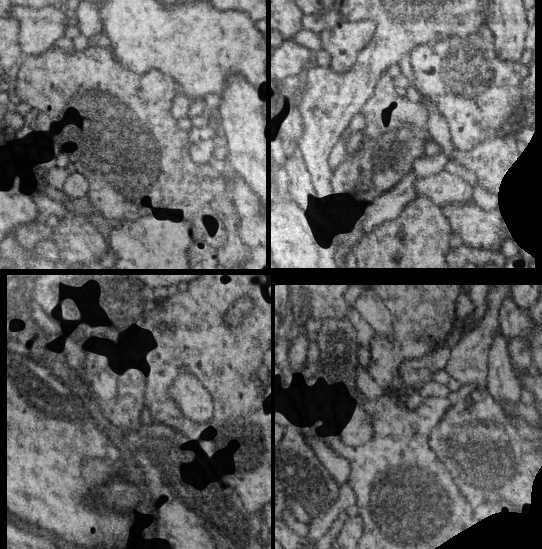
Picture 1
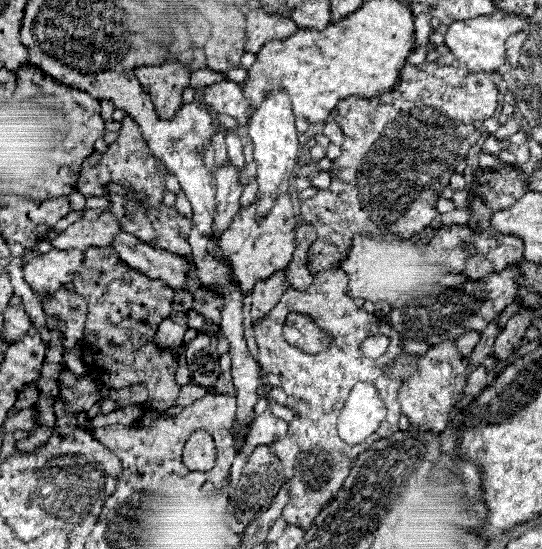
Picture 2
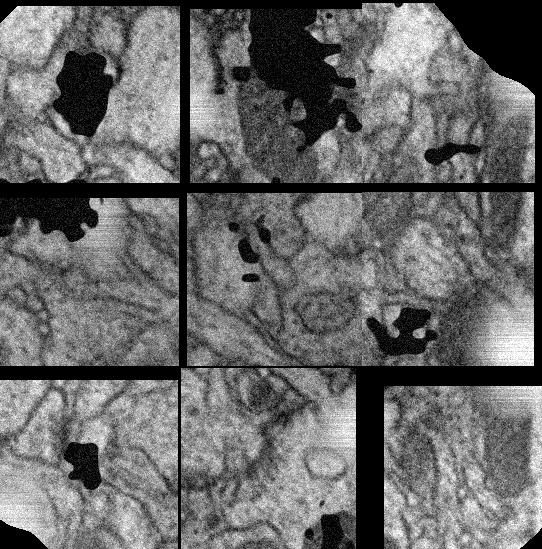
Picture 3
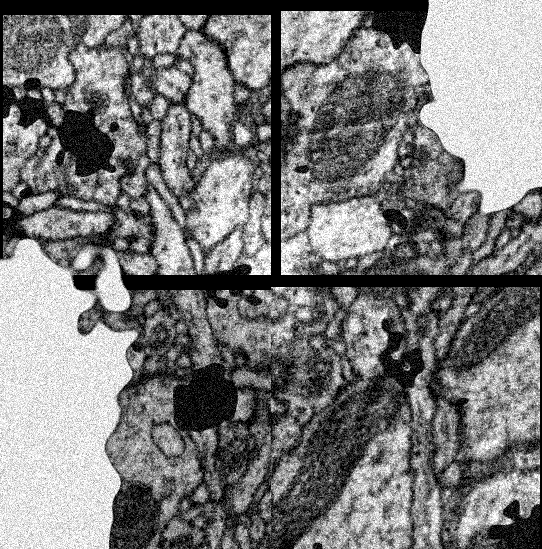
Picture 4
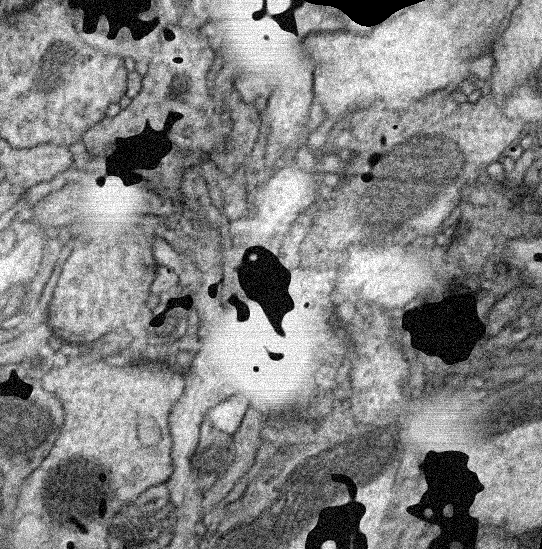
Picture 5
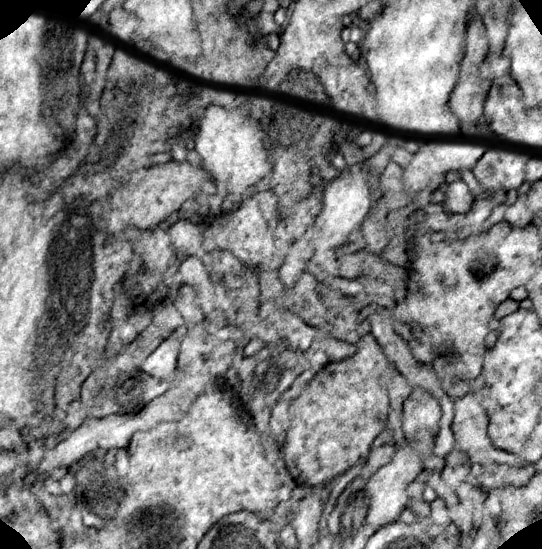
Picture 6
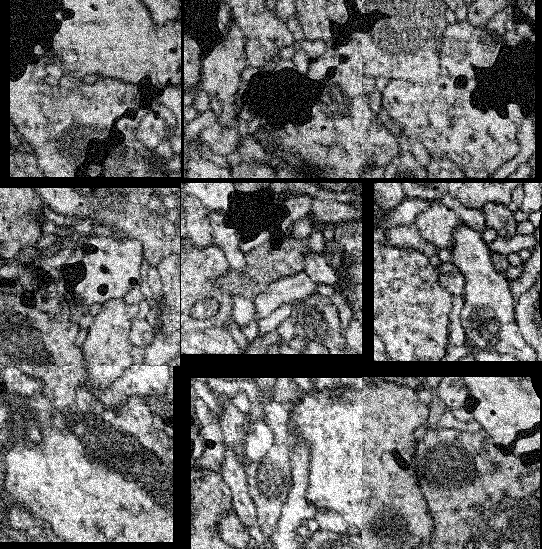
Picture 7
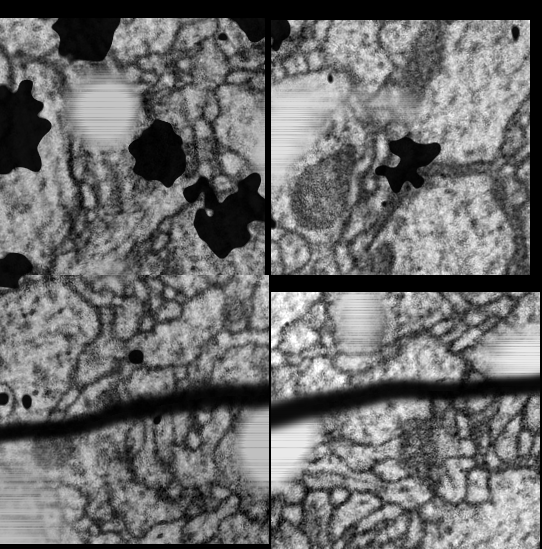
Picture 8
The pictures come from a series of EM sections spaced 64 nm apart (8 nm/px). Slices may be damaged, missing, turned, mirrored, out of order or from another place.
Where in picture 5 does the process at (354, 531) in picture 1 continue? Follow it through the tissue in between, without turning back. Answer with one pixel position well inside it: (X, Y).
(132, 526)

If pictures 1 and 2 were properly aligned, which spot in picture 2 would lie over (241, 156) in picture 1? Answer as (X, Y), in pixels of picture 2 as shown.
(277, 190)

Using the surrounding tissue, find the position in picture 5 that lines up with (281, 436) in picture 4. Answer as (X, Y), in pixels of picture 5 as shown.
(263, 462)

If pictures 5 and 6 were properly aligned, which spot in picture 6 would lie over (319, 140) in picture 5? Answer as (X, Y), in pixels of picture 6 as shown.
(380, 157)

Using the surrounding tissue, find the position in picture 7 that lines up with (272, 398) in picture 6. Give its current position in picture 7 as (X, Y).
(339, 339)

